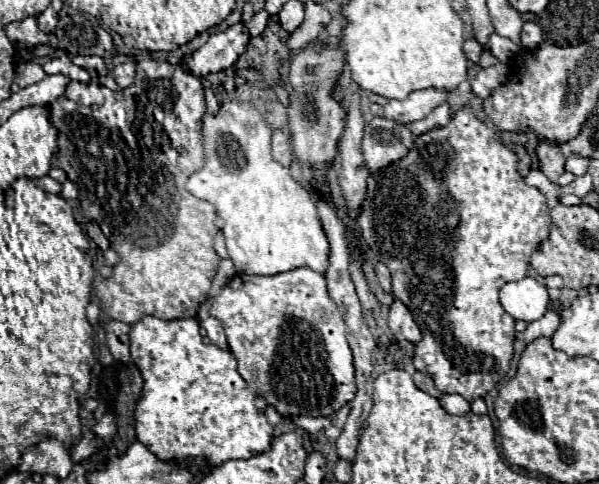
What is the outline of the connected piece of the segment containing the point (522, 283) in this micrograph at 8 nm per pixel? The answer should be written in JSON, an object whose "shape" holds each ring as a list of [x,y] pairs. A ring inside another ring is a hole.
{"shape":[[[531,276],[505,284],[499,296],[501,296],[501,306],[515,320],[535,322],[547,312],[547,306],[549,306],[547,288]]]}

